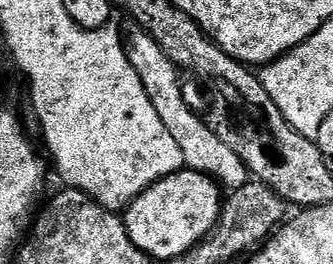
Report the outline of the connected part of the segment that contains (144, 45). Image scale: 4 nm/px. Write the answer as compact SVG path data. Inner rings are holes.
M137 32L133 38L133 50L131 46L128 55L130 64L135 67L145 89L152 95L153 106L159 112L163 124L169 129L171 136L175 136L185 157L185 166L191 170L198 170L201 174L208 174L218 183L225 178L244 178L246 182L250 181L251 175L243 160L235 152L231 152L231 148L227 148L223 140L217 138L213 127L207 124L206 119L198 111L184 102L181 95L183 82L182 79L177 79L178 67L161 51L161 45L152 35Z

